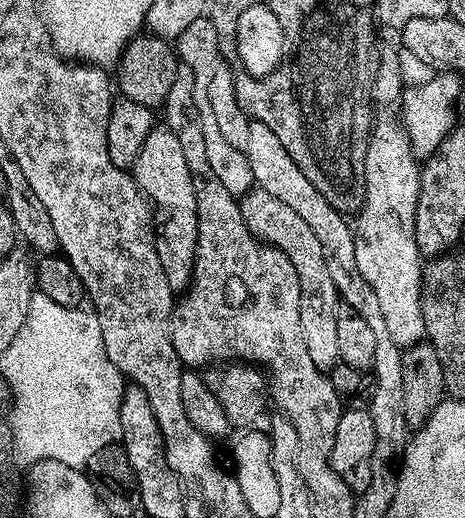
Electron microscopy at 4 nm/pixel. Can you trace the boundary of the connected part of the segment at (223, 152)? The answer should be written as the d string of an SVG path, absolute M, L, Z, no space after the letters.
M203 16L192 24L187 24L187 28L183 28L183 32L175 39L175 49L180 65L191 68L191 76L195 76L195 108L199 112L199 124L203 128L203 141L207 144L207 160L227 192L234 196L244 196L255 186L251 164L245 151L232 146L224 138L223 132L219 132L219 124L215 121L215 112L211 108L211 76L215 73L218 62L222 61L219 36L215 32L212 17Z

